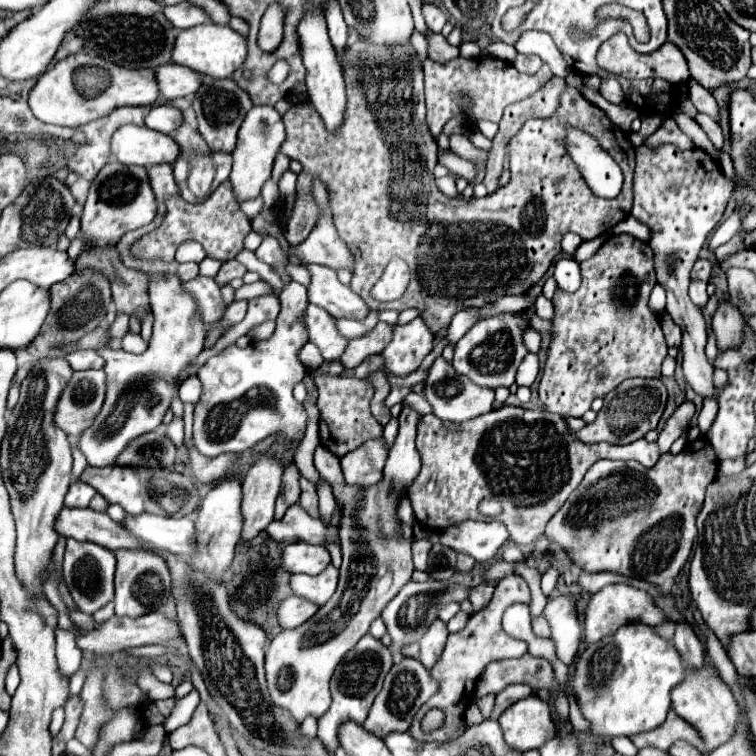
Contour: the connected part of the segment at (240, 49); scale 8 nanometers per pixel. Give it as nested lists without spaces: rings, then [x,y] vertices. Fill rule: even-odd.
[[[201,24],[201,26],[181,30],[171,52],[175,64],[187,66],[211,78],[229,78],[241,66],[245,54],[247,54],[245,38],[241,38],[229,26],[219,26],[219,24]]]

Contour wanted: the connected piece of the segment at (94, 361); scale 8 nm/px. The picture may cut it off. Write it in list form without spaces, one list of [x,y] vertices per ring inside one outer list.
[[[75,350],[65,356],[73,370],[89,370],[89,368],[103,368],[105,360],[97,354],[97,350]]]

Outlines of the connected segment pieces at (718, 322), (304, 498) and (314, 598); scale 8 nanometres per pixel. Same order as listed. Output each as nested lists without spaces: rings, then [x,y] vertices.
[[[727,298],[717,304],[717,310],[713,314],[713,332],[717,336],[719,350],[725,350],[725,346],[733,346],[737,338],[741,338],[741,330],[745,328],[745,318],[737,310],[735,304],[731,304]]]
[[[301,478],[301,506],[313,516],[313,518],[321,518],[321,514],[319,514],[319,504],[317,504],[317,490],[315,490],[315,486],[309,482],[309,480],[305,480],[305,478]]]
[[[329,564],[321,574],[317,576],[305,576],[305,574],[291,574],[289,586],[295,592],[295,596],[301,596],[305,600],[311,600],[317,606],[323,606],[337,588],[339,570]]]

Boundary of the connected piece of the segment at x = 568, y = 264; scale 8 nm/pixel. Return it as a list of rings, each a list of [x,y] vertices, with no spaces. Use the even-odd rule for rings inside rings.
[[[561,258],[555,262],[555,272],[553,278],[557,282],[557,286],[565,292],[573,292],[577,290],[577,286],[581,284],[581,274],[579,274],[579,264],[573,258]]]

